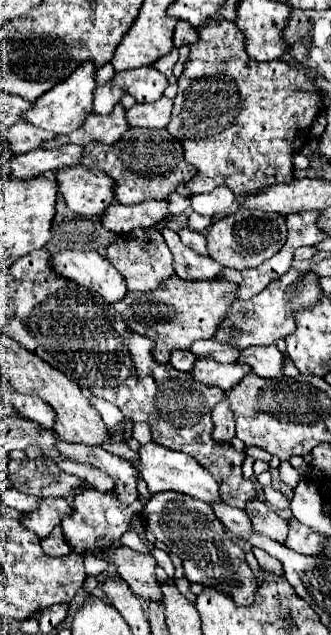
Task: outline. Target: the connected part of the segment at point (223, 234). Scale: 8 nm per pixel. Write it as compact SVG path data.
M238 210L226 218L216 220L208 232L208 256L214 258L224 268L256 268L264 260L272 258L286 240L286 220L282 216L276 216L272 212L260 212L260 210Z

